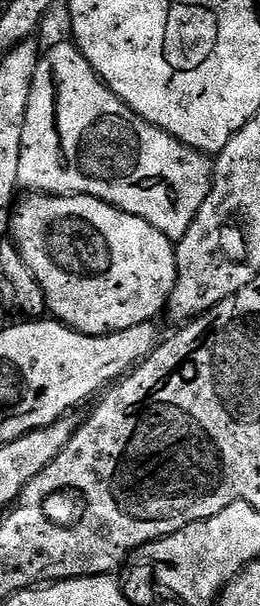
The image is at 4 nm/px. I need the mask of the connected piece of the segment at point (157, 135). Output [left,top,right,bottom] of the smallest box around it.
[19,42,212,241]

